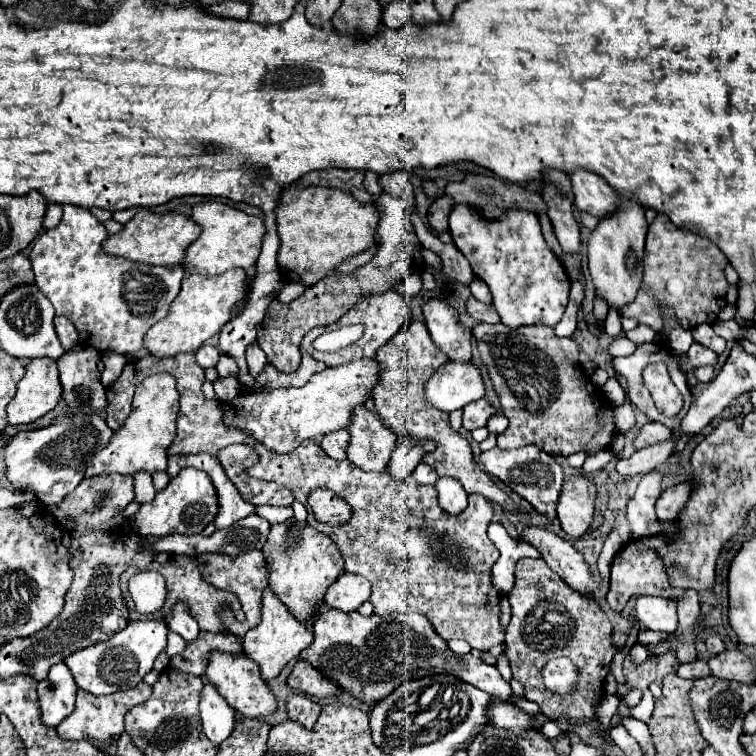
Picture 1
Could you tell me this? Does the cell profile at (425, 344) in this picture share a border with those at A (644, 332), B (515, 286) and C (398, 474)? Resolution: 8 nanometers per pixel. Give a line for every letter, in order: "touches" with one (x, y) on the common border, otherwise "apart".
A: apart
B: apart
C: touches (421, 442)

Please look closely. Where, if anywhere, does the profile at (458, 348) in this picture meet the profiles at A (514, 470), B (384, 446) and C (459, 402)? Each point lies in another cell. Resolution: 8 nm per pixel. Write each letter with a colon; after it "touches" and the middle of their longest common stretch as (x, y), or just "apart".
A: apart
B: apart
C: touches (459, 361)

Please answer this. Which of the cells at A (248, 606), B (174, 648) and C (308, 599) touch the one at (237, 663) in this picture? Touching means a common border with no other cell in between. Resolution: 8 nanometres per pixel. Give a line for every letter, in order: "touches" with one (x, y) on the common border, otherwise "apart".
A: apart
B: apart
C: apart

